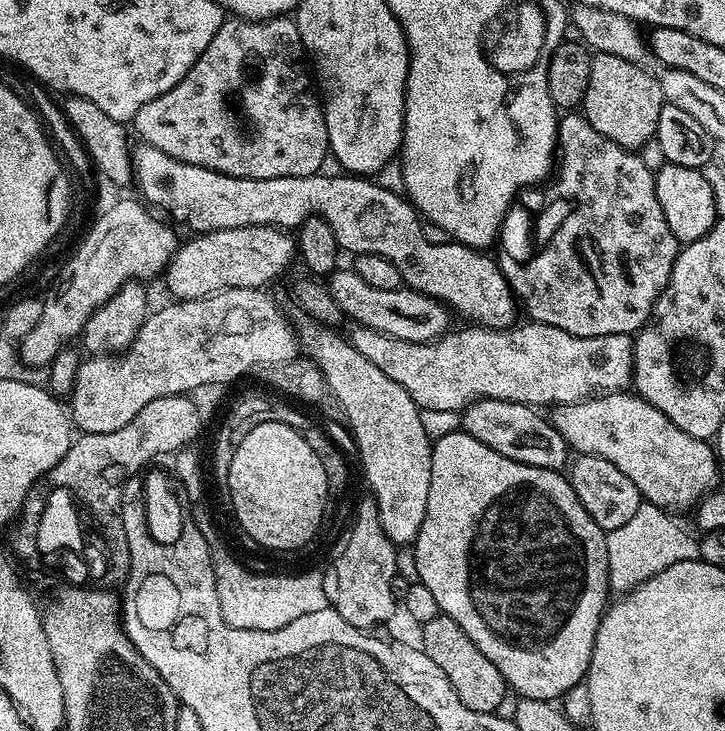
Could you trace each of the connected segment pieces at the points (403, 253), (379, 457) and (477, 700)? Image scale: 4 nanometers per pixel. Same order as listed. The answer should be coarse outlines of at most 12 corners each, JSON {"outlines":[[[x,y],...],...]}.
{"outlines":[[[140,142],[143,203],[193,233],[322,216],[345,253],[481,328],[517,323],[499,263],[430,242],[351,174],[227,176]],[[311,318],[303,355],[356,439],[382,530],[413,543],[430,498],[422,409]],[[441,614],[419,632],[462,706],[495,713],[506,693],[494,662]]]}

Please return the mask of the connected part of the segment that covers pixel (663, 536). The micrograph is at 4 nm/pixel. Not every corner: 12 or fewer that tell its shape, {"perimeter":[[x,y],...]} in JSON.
{"perimeter":[[641,503],[607,533],[608,587],[631,592],[700,541],[675,515]]}

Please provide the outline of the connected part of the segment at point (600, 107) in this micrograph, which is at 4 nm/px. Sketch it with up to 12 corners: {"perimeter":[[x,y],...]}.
{"perimeter":[[598,52],[582,114],[618,146],[653,139],[665,98],[647,67]]}

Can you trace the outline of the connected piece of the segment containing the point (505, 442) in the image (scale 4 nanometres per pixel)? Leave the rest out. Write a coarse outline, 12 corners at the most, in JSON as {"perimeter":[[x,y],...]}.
{"perimeter":[[472,401],[463,431],[503,457],[561,471],[570,449],[531,405]]}

